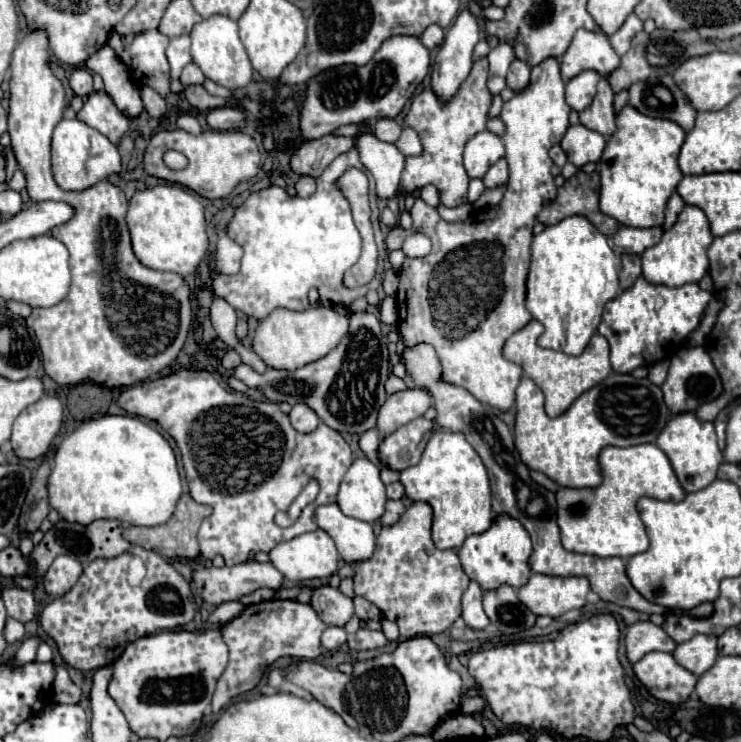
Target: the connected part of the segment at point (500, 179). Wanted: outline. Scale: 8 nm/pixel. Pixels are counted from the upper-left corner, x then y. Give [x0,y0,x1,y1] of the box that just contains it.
[482,158,508,188]

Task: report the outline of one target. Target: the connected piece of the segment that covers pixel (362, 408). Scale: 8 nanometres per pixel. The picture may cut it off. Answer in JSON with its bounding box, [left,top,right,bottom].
[234,312,390,434]

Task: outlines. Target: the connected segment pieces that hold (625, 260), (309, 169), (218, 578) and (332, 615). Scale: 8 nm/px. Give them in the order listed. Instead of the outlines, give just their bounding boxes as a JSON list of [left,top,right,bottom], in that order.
[[620,254,642,290],[290,134,354,178],[192,562,282,604],[310,586,354,626]]

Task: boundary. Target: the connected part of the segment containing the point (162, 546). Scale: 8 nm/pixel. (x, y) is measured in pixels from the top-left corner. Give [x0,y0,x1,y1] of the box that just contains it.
[124,494,210,558]

